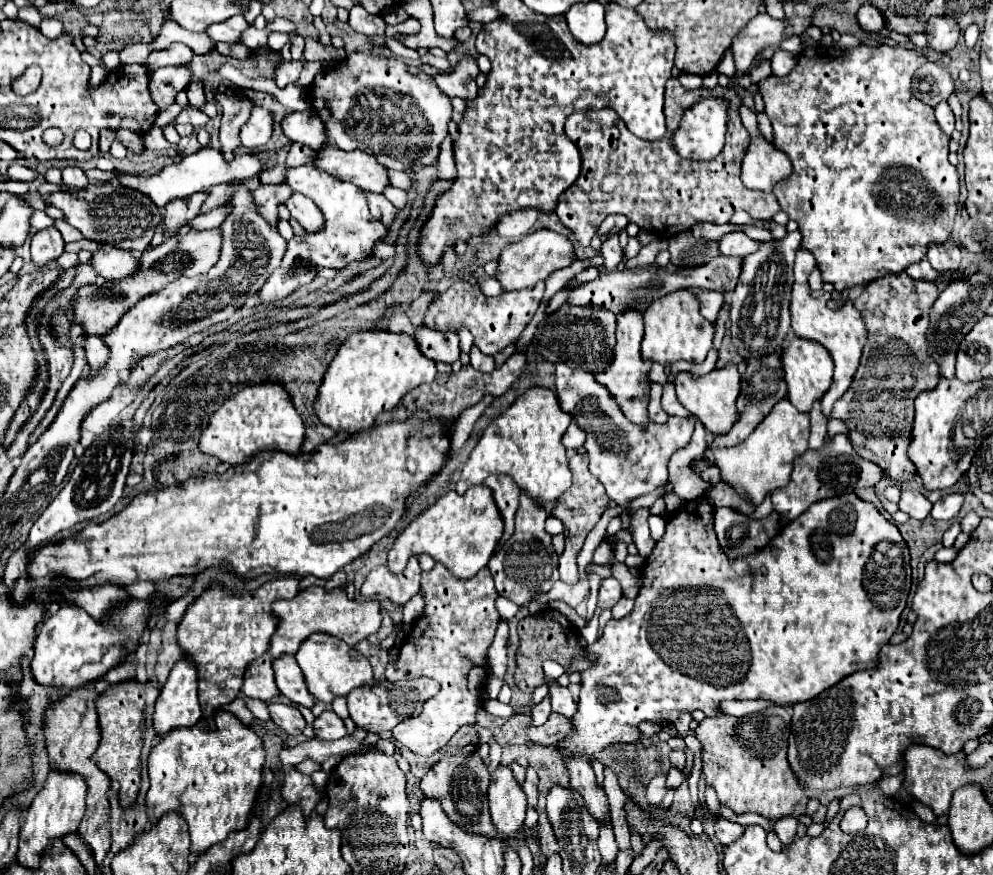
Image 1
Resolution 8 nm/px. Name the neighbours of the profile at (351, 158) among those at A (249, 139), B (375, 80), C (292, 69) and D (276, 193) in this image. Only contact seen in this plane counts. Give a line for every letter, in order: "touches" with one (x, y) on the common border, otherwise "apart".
A: apart
B: touches (363, 151)
C: apart
D: apart

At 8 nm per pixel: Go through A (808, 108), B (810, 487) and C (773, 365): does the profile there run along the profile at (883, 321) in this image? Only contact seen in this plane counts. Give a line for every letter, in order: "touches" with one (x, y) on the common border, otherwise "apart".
A: touches (885, 276)
B: touches (864, 457)
C: apart

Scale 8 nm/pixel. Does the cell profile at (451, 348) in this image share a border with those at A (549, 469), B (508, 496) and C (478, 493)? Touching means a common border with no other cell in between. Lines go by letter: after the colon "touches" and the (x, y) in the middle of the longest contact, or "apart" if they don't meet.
A: apart
B: apart
C: apart

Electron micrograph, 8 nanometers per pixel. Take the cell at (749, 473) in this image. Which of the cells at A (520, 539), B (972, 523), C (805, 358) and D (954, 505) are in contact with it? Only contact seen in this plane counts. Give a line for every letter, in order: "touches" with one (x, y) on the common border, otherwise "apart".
A: apart
B: apart
C: touches (795, 406)
D: apart

